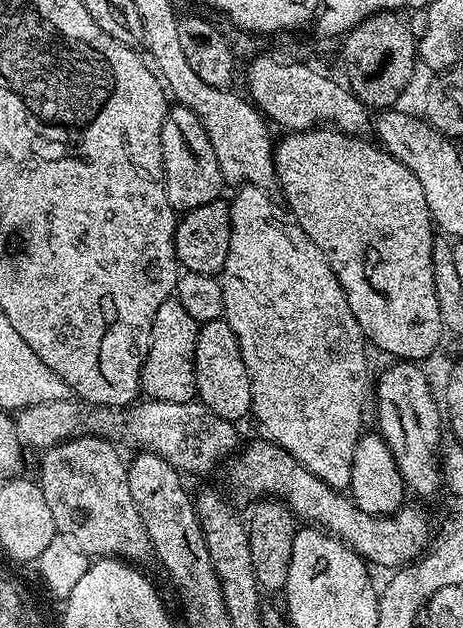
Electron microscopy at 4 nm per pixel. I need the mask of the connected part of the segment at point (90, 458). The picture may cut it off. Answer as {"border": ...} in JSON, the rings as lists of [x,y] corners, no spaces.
{"border":[[[70,437],[41,454],[42,466],[38,469],[36,481],[41,485],[45,502],[52,511],[57,536],[71,541],[91,559],[113,557],[142,567],[145,566],[146,560],[151,560],[154,548],[148,539],[148,531],[144,531],[140,511],[136,511],[136,503],[132,503],[132,490],[128,487],[128,471],[124,457],[122,461],[117,451],[119,452],[115,442],[107,441],[104,437]]]}

